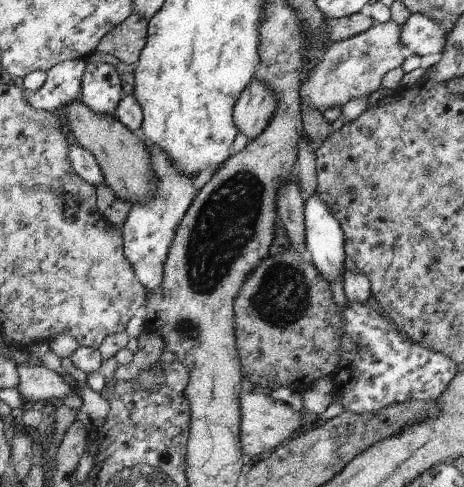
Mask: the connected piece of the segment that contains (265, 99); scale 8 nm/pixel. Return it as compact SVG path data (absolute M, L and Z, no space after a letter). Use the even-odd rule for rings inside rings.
M255 78L248 84L234 109L236 125L248 141L264 132L276 112L277 104L276 94L264 82Z

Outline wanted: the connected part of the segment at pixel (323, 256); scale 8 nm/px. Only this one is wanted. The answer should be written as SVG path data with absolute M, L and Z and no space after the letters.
M318 192L304 202L304 226L306 226L304 248L307 258L326 281L342 283L344 280L342 278L344 276L344 260L346 260L344 234L338 218L332 214L332 210L326 206L326 202L318 198Z

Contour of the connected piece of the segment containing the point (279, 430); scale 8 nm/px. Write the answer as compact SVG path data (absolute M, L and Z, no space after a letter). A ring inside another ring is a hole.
M251 389L248 392L240 392L239 401L242 405L242 440L243 440L243 452L246 459L260 456L260 454L266 454L274 448L279 448L282 444L290 442L294 437L294 434L298 430L302 430L305 426L304 414L302 412L296 412L292 406L287 403L279 401L278 399L272 398L266 391Z

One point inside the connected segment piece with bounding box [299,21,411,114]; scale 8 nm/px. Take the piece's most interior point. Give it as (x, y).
(353, 68)

